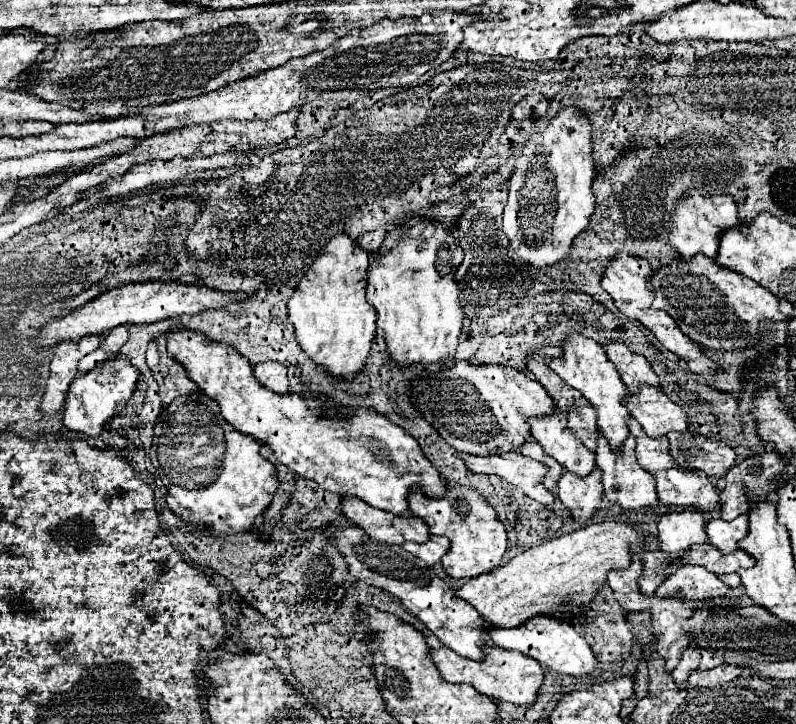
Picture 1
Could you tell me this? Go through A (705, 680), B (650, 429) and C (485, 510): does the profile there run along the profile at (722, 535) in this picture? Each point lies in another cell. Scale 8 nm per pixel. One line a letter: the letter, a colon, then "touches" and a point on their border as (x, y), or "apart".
A: apart
B: apart
C: apart

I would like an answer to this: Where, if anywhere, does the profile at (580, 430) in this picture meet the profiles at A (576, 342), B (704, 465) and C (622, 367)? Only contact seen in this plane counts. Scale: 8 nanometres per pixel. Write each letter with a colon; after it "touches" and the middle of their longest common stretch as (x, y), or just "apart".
A: touches (596, 414)
B: apart
C: apart

